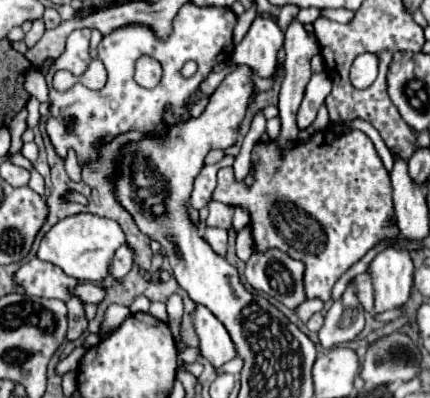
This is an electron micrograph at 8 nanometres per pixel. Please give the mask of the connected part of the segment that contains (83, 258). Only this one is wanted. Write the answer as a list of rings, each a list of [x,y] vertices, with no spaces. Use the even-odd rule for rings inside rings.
[[[78,213],[58,221],[40,241],[38,259],[60,267],[78,281],[100,281],[108,275],[114,251],[124,243],[124,233],[116,221],[92,213]]]

